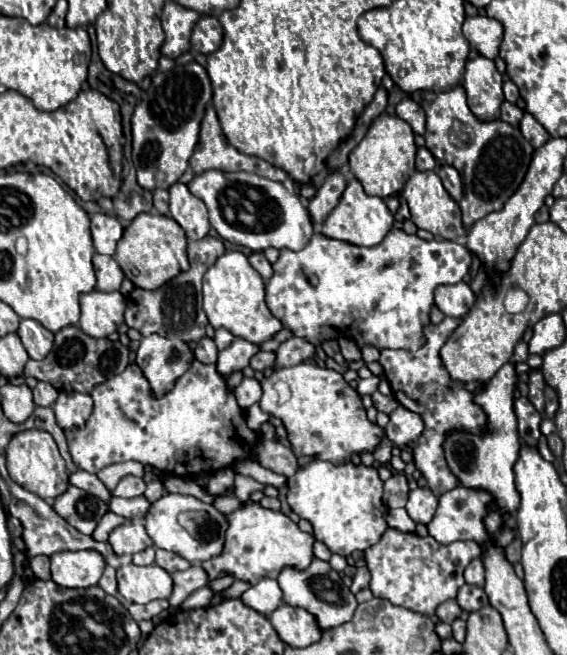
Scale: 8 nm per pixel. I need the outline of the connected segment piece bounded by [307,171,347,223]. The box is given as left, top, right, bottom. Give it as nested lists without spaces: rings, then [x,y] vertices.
[[[341,171],[329,173],[323,179],[317,195],[307,205],[307,209],[309,209],[309,213],[311,213],[311,217],[313,217],[315,223],[321,223],[325,219],[327,211],[333,211],[333,207],[339,203],[341,195],[345,191],[345,185],[347,185],[345,183],[345,175]]]

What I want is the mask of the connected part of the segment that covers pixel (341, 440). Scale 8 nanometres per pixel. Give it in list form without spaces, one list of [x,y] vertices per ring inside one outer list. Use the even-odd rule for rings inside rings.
[[[299,363],[281,371],[273,371],[273,375],[267,377],[261,385],[263,397],[259,405],[265,413],[281,419],[295,457],[309,455],[321,461],[349,463],[353,453],[373,453],[375,447],[381,443],[383,429],[367,419],[361,395],[343,379],[341,373],[333,369],[313,363]],[[275,381],[285,381],[291,387],[291,399],[283,405],[277,403],[277,393],[273,389]]]

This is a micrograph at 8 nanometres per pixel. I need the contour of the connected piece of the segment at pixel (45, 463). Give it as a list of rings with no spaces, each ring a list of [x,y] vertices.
[[[33,429],[33,431],[21,431],[13,435],[5,449],[7,457],[7,471],[15,483],[19,483],[23,489],[39,495],[41,499],[55,499],[69,487],[69,475],[65,469],[65,461],[53,441],[53,437],[47,431]]]

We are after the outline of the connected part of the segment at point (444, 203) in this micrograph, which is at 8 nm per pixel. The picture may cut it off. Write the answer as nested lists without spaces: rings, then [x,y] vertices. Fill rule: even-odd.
[[[415,171],[409,177],[409,181],[405,183],[403,197],[405,197],[407,205],[409,205],[411,221],[419,229],[427,229],[435,237],[449,239],[449,241],[455,241],[457,237],[461,237],[461,235],[467,233],[467,229],[463,227],[463,221],[461,221],[461,209],[459,209],[459,205],[445,191],[445,187],[443,187],[443,183],[441,183],[441,179],[437,177],[435,171]]]

